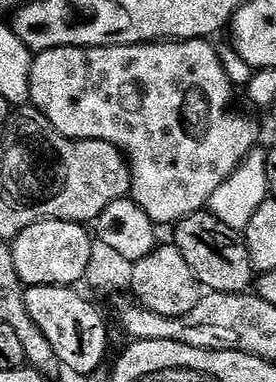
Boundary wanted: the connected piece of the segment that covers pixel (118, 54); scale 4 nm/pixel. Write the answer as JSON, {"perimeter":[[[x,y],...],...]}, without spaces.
{"perimeter":[[[209,40],[200,41],[152,41],[148,45],[105,45],[95,49],[81,49],[80,47],[56,47],[45,49],[37,54],[30,62],[30,99],[29,104],[39,109],[52,123],[56,131],[66,137],[75,137],[77,141],[103,141],[114,145],[126,159],[130,167],[129,196],[139,205],[141,211],[148,215],[148,219],[155,226],[167,227],[182,221],[193,213],[203,212],[210,204],[210,197],[233,173],[248,154],[255,152],[258,141],[258,129],[250,117],[237,113],[230,104],[234,101],[232,78],[224,71],[218,58],[218,49],[210,46]]]}

